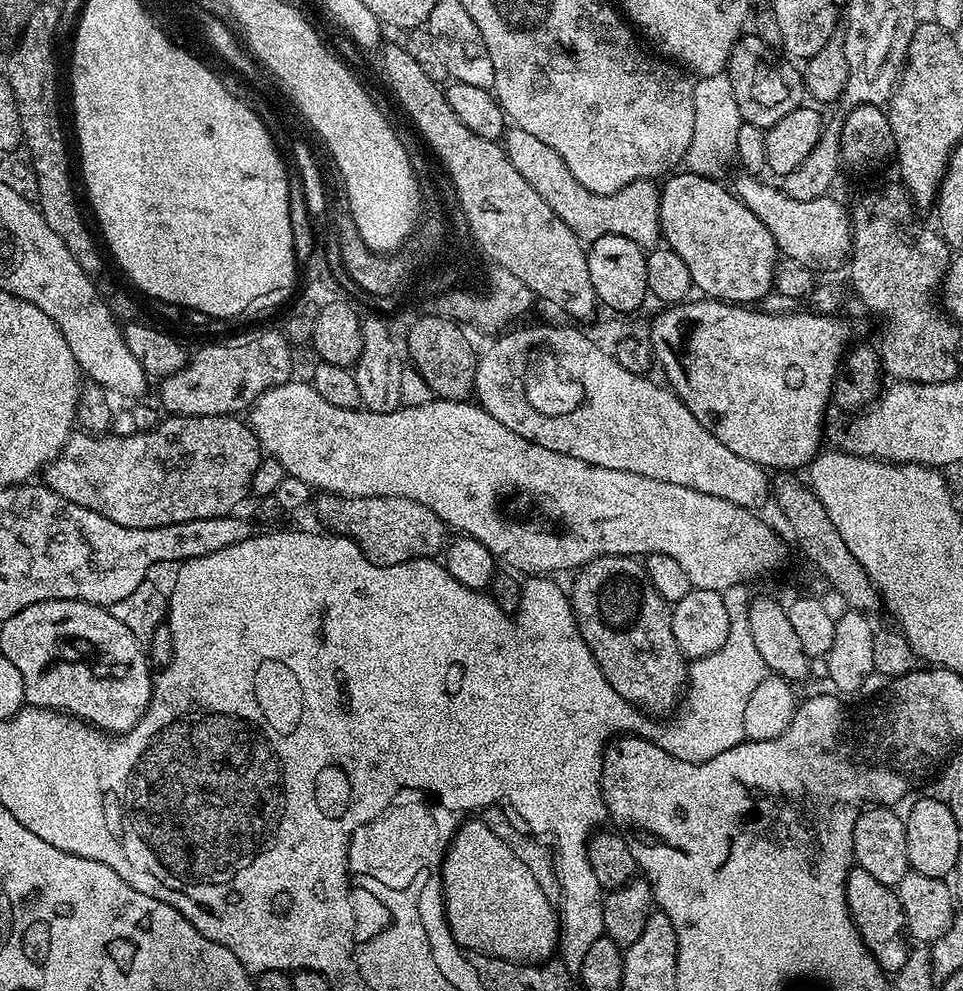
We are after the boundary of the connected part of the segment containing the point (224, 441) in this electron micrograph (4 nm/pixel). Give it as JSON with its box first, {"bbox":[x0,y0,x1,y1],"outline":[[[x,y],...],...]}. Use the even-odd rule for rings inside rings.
{"bbox":[42,415,262,528],"outline":[[[169,415],[161,419],[155,428],[148,432],[134,432],[129,436],[116,436],[105,434],[103,436],[91,436],[89,432],[73,431],[68,441],[62,446],[62,450],[50,461],[42,473],[43,483],[54,494],[74,502],[78,506],[86,506],[86,510],[94,510],[94,514],[102,514],[102,518],[110,518],[110,522],[118,522],[118,526],[130,526],[131,528],[157,528],[158,526],[170,526],[174,522],[190,522],[194,518],[218,518],[229,515],[248,496],[252,487],[252,479],[262,459],[262,449],[251,427],[244,424],[235,415],[231,416],[174,416]]]}

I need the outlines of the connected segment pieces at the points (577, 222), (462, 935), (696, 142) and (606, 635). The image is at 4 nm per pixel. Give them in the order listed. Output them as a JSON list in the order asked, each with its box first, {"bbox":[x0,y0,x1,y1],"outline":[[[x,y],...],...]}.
[{"bbox":[502,126,661,250],"outline":[[[515,126],[509,127],[502,137],[502,147],[507,152],[514,170],[534,186],[538,198],[574,230],[582,242],[591,242],[606,234],[618,234],[630,238],[638,247],[651,250],[661,243],[660,231],[660,188],[655,179],[639,180],[630,186],[624,186],[614,194],[594,194],[570,174],[570,166],[558,158],[555,150],[550,150],[546,142],[534,138],[527,130]]]},{"bbox":[440,818,560,966],"outline":[[[468,818],[457,828],[448,843],[444,863],[440,865],[440,882],[444,894],[444,914],[448,919],[447,928],[452,931],[456,943],[469,953],[529,966],[543,965],[543,960],[557,955],[560,922],[553,901],[542,894],[542,886],[538,886],[538,878],[530,874],[530,866],[526,866],[524,856],[504,841],[501,833],[487,820]]]},{"bbox":[684,72,741,177],"outline":[[[724,72],[699,77],[692,85],[694,94],[694,138],[690,138],[690,150],[684,155],[687,171],[699,176],[723,177],[728,163],[736,154],[736,139],[741,126],[738,101],[734,98],[734,86]]]},{"bbox":[570,556,689,717],"outline":[[[599,556],[579,569],[575,576],[572,592],[570,588],[572,612],[576,615],[576,625],[586,646],[590,646],[594,658],[600,663],[606,682],[610,682],[610,686],[614,686],[626,702],[635,704],[649,717],[667,717],[681,703],[689,669],[686,657],[674,638],[672,610],[668,601],[654,590],[643,563],[634,556]]]}]

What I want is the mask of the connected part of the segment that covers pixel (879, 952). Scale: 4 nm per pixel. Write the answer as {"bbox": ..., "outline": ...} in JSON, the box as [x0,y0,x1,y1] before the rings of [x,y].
{"bbox":[846,866,910,974],"outline":[[[853,866],[848,869],[846,878],[846,902],[850,918],[870,954],[874,954],[874,958],[884,967],[885,972],[895,974],[902,962],[906,962],[910,951],[910,937],[904,927],[902,902],[895,887],[878,882],[878,878],[872,877],[867,870]]]}

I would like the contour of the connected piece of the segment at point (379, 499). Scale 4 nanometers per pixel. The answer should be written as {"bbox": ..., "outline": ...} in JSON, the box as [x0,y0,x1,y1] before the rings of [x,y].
{"bbox":[314,492,450,566],"outline":[[[326,492],[317,495],[314,500],[314,508],[316,504],[316,516],[325,524],[329,533],[337,536],[348,536],[360,549],[363,550],[365,558],[370,562],[374,562],[378,566],[394,566],[401,564],[407,560],[418,560],[421,558],[436,558],[445,551],[446,545],[450,540],[450,529],[447,524],[442,522],[442,518],[438,518],[438,514],[434,514],[434,510],[430,510],[430,506],[426,506],[422,502],[414,502],[414,498],[406,498],[405,496],[335,496],[332,492]]]}

